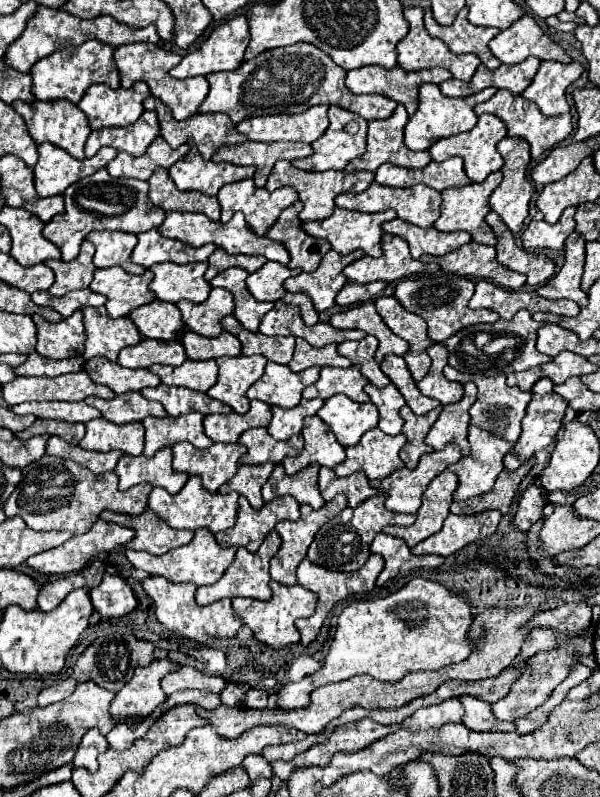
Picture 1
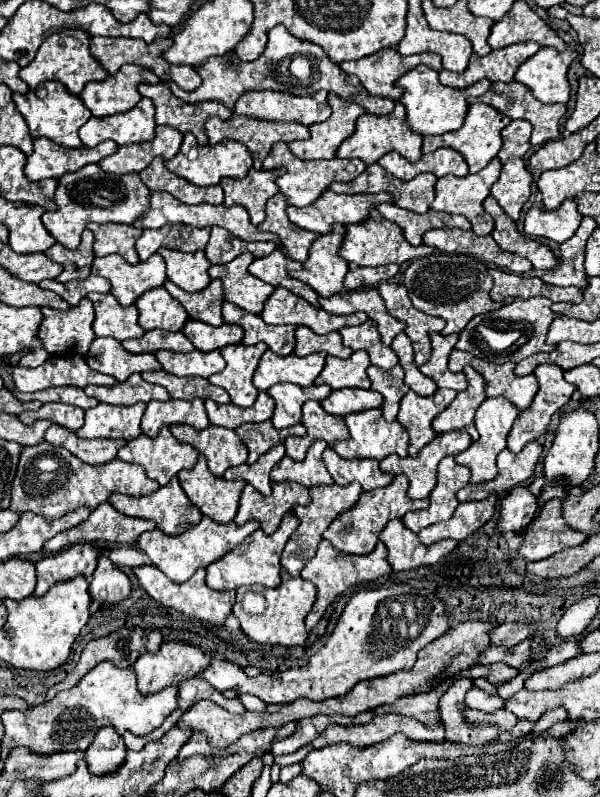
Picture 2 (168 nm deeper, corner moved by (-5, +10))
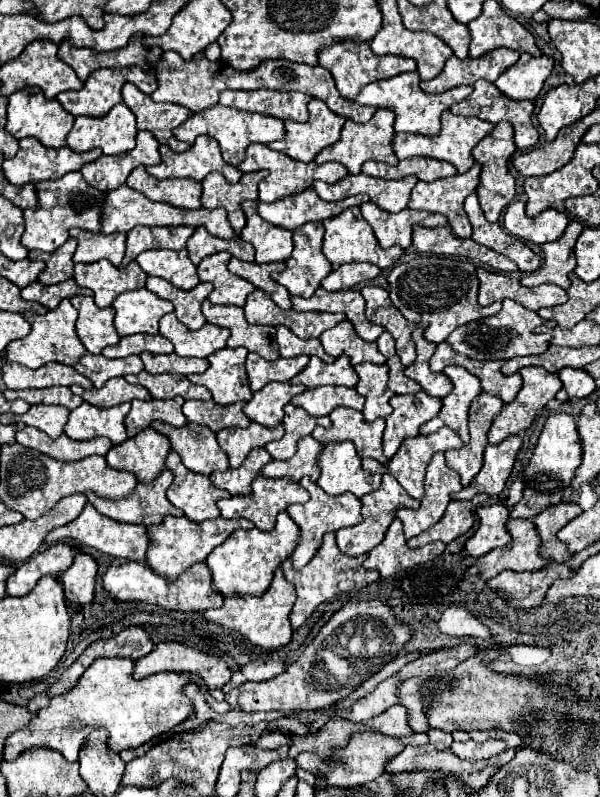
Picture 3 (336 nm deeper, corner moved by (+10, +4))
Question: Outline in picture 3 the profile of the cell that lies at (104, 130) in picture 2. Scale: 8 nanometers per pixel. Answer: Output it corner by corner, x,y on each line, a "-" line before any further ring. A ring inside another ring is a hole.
117,104
103,118
75,118
67,134
67,146
75,152
101,148
103,154
123,154
135,146
135,116
125,104

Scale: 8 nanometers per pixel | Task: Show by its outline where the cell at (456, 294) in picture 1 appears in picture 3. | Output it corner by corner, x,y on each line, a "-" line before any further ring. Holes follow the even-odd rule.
417,256
409,262
403,262
391,270
387,276
389,280
389,294
393,306
401,310
401,314
417,324
427,324
425,340
433,344
441,344
447,336
473,320
481,320
487,316
497,314
502,308
502,302
494,302
491,306
479,306
477,302
477,286
479,280
475,276
475,264
459,260
459,258
445,258
445,256

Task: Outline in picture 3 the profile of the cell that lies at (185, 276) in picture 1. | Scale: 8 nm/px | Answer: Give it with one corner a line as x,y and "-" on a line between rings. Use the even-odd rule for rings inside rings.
147,250
137,256
137,262
149,276
161,276
181,290
191,290
201,282
187,250

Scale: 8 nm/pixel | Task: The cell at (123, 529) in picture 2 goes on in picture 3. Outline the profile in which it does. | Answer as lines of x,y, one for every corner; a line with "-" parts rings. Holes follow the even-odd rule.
87,504
83,508
83,512
69,526
59,526
59,528
51,530
45,538
45,542
55,544
55,542
59,542
59,538
73,538
107,556
121,558
121,560
135,560
135,562
145,562
147,548
149,548
149,536
147,536
147,528
143,524
133,526
133,524
125,524
125,522
115,522
111,518
101,516
91,504

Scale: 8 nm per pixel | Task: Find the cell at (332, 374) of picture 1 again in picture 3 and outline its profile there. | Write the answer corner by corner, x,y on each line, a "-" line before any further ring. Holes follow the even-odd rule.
313,356
309,360
309,364
297,376
293,376
291,382
293,384
305,384
307,388
325,386
325,384
355,388
357,374
355,374
353,366
349,364
349,358
347,356
339,356
331,364
325,364
317,356

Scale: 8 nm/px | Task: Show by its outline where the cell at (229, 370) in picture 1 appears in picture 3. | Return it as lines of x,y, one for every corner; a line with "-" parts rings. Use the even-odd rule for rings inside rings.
223,348
221,352
215,352
209,356
209,368
203,374
189,374
187,378
193,384
205,386
213,400
221,406
233,404
233,402
247,402
251,400
253,392
249,388
249,378
245,372
245,348

